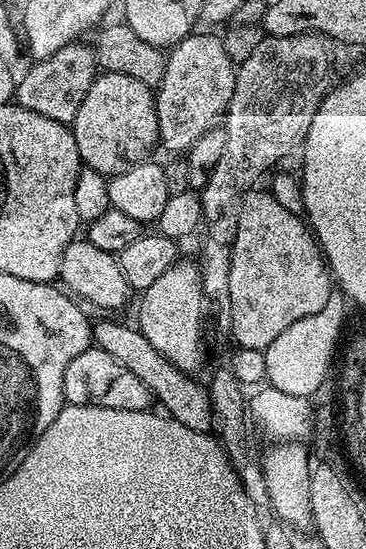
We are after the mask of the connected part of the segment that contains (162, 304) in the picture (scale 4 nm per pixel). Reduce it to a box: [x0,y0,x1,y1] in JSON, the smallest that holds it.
[137,260,207,375]

